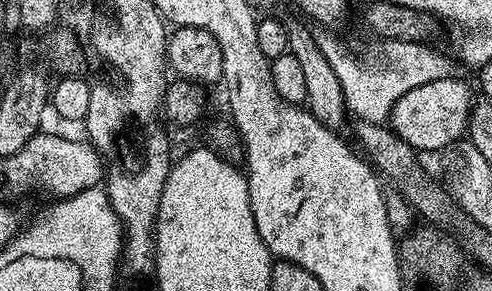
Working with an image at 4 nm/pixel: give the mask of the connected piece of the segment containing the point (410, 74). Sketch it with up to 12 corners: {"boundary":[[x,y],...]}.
{"boundary":[[332,32],[318,46],[349,113],[385,123],[402,96],[469,67],[429,43],[383,39],[352,54]]}

